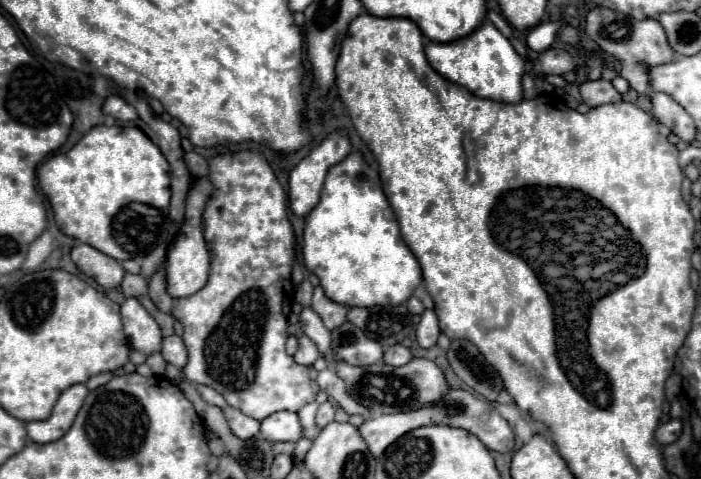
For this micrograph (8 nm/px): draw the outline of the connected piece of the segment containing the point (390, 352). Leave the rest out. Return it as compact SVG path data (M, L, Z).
M397 343L397 345L391 345L387 351L385 351L385 357L383 357L383 361L387 363L387 365L393 365L393 367L399 367L399 365L405 365L405 363L409 363L411 361L411 351L405 347L405 345L401 345L401 343Z

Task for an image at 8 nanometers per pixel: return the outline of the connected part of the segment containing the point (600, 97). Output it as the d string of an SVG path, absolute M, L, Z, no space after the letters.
M601 79L599 81L583 81L579 85L579 93L581 93L581 99L589 107L621 101L621 95L615 91L615 87L609 81L601 81Z

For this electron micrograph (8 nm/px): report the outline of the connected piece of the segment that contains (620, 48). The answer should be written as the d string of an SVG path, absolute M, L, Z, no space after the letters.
M593 7L587 13L585 19L585 31L587 35L609 55L613 55L615 59L619 59L621 63L621 77L625 77L629 81L629 85L637 91L637 93L649 93L649 77L647 77L647 69L643 69L643 65L661 65L667 61L675 59L673 49L669 47L669 41L665 37L665 31L661 29L661 23L657 19L649 19L649 21L627 21L627 35L625 37L613 37L613 33L609 33L605 27L609 25L617 25L619 17L615 11L605 9L605 7Z

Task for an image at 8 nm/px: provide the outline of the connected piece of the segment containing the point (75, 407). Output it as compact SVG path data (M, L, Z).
M77 383L77 385L71 385L69 389L65 389L61 393L61 397L57 399L49 419L27 423L29 439L35 443L51 443L51 441L57 441L59 437L63 437L69 431L69 427L73 425L75 415L81 409L87 393L89 393L89 389L83 383Z

